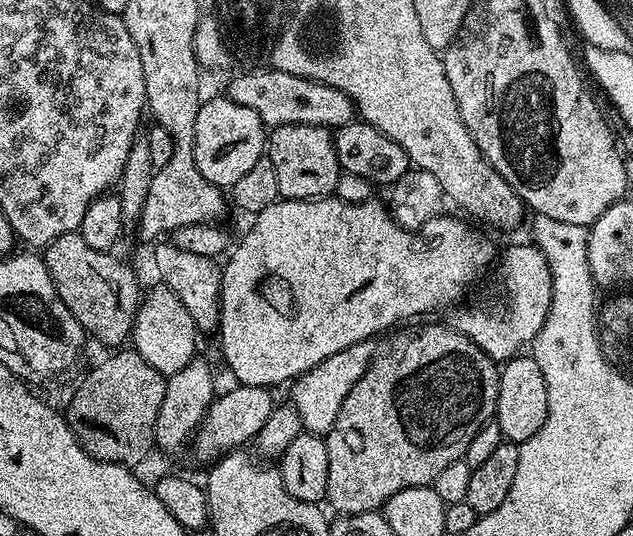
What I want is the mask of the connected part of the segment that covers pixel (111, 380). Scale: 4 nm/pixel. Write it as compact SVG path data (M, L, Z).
M116 350L113 356L108 356L101 362L97 368L92 368L84 376L84 381L76 388L76 393L72 396L72 401L68 404L68 412L66 411L66 419L70 430L76 435L76 440L83 446L84 452L90 454L95 460L101 460L107 464L123 464L125 466L137 466L147 458L151 452L154 452L156 435L154 434L154 426L158 422L158 409L162 407L162 394L166 394L166 386L164 385L166 377L158 370L154 370L154 366L150 366L150 362L146 362L146 358L139 356L135 350L127 350L128 352L120 352L124 350Z

